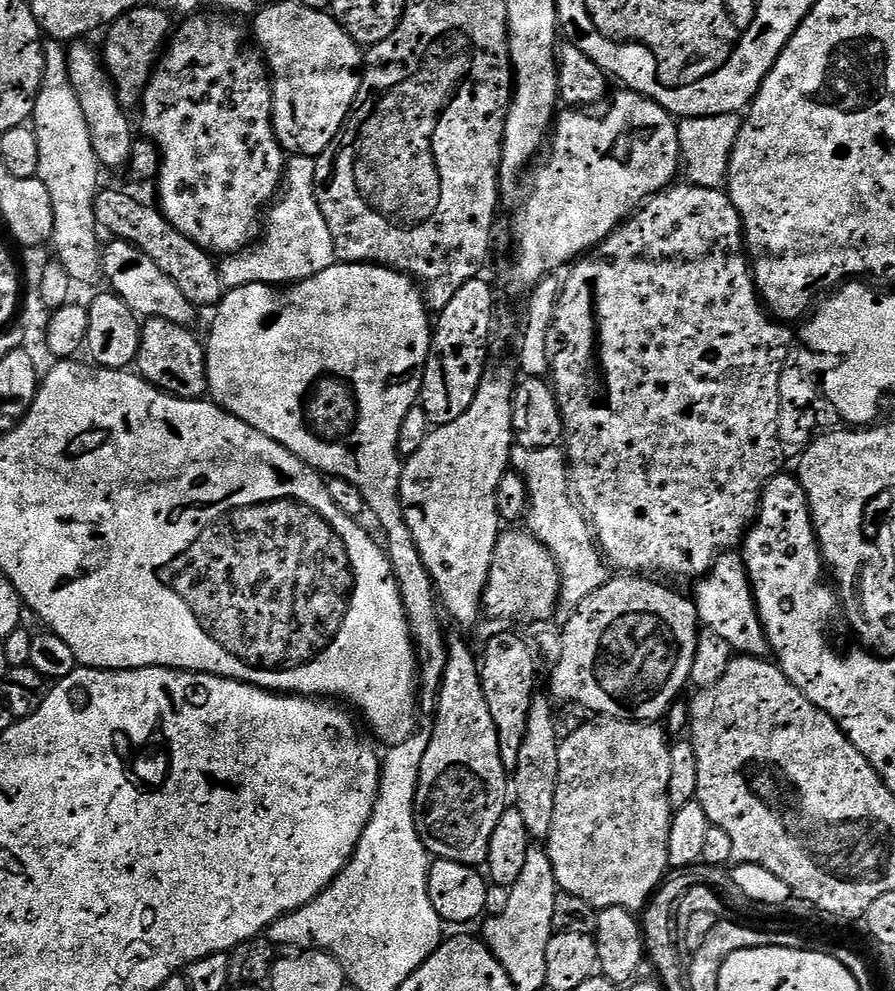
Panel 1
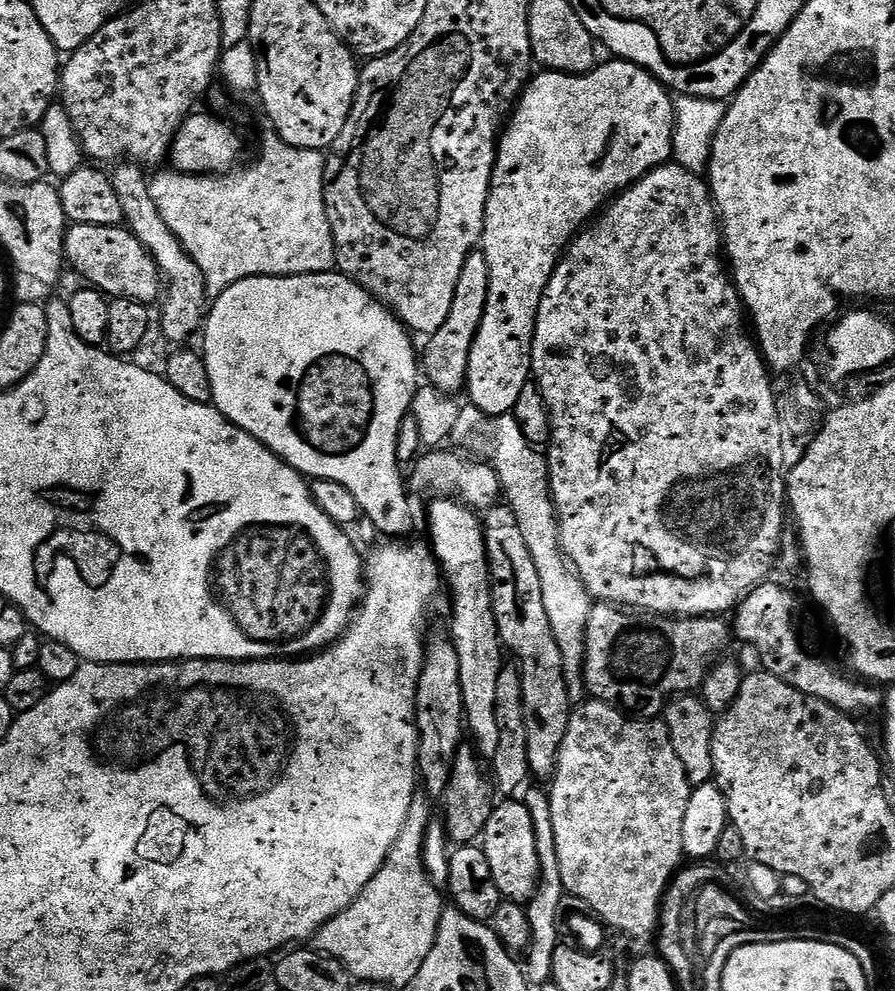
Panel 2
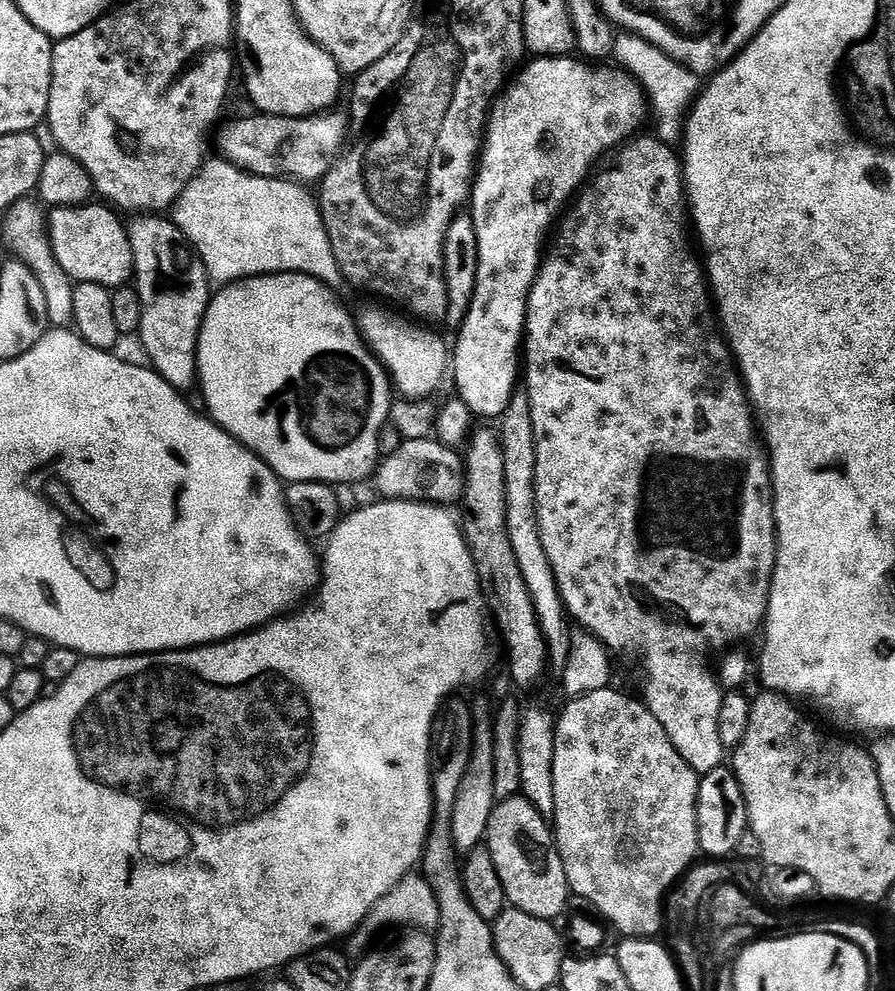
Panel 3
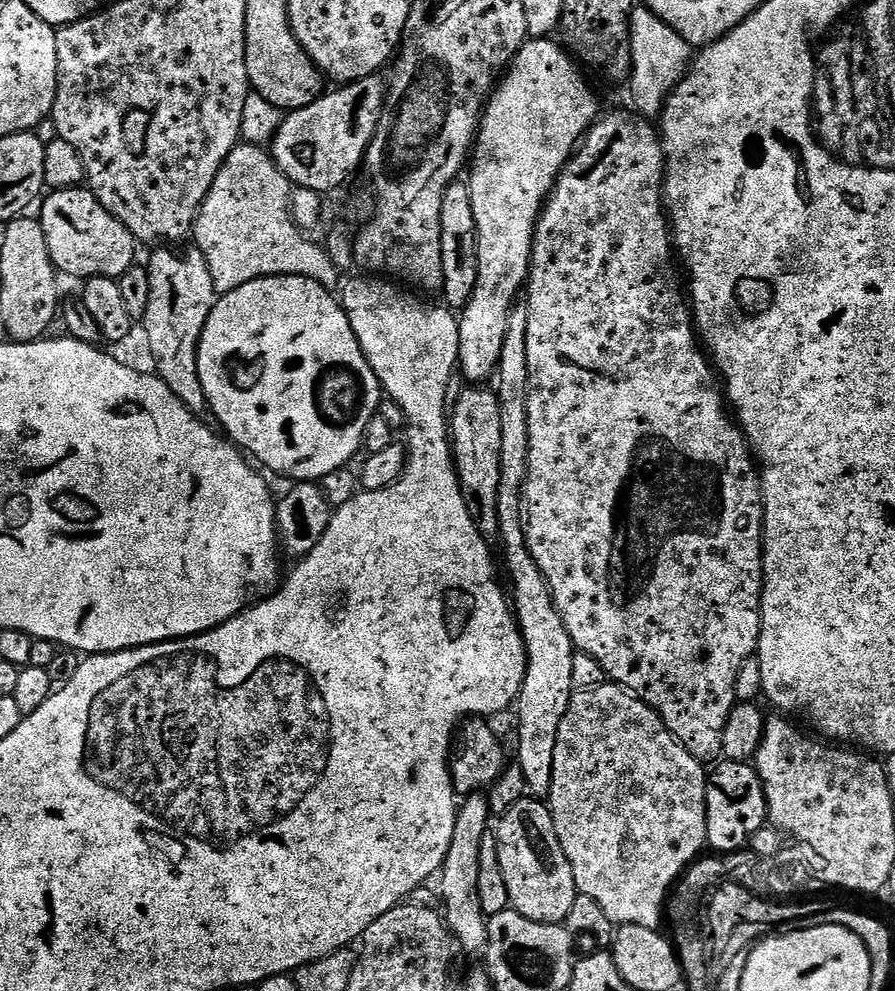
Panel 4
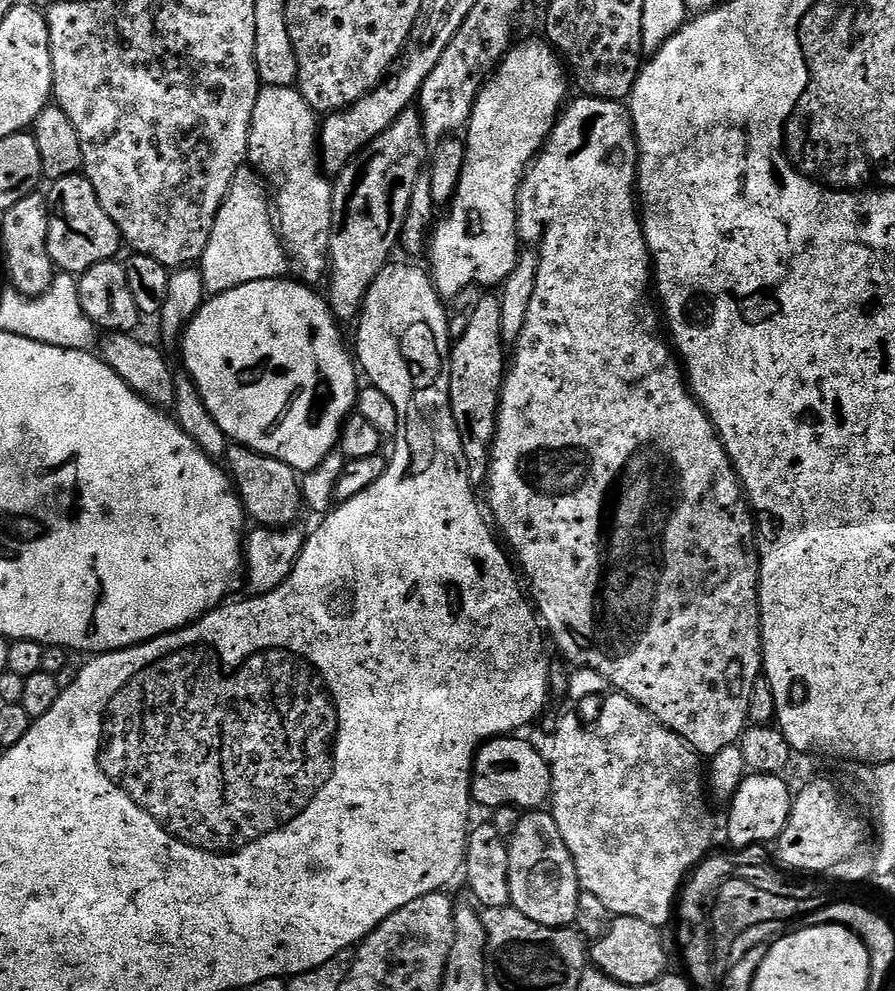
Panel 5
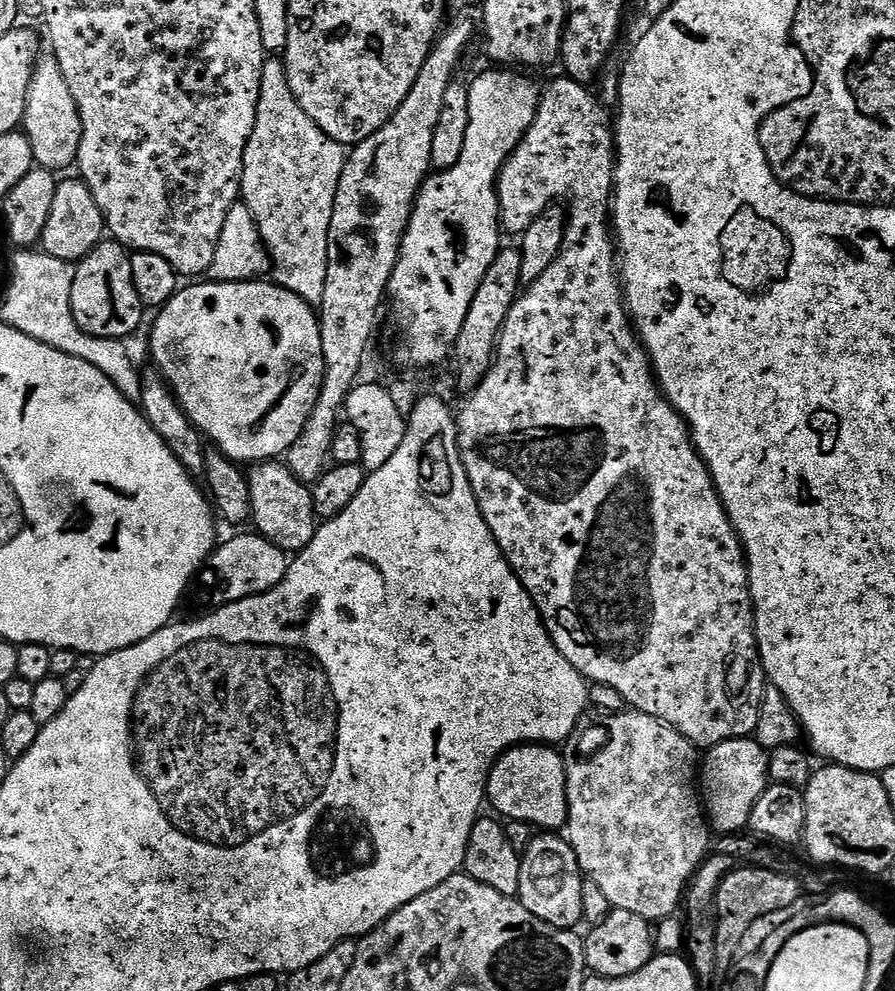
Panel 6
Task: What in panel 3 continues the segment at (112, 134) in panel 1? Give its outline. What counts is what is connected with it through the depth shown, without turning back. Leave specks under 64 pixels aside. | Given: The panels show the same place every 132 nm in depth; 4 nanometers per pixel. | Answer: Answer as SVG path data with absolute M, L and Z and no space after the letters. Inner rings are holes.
M140 214L133 224L127 225L130 250L134 254L134 287L142 302L142 322L138 339L148 351L151 367L167 382L171 388L185 390L198 380L196 351L200 341L200 331L204 325L204 316L208 313L208 303L214 295L214 285L208 278L208 271L196 247L182 234L175 219L160 214Z

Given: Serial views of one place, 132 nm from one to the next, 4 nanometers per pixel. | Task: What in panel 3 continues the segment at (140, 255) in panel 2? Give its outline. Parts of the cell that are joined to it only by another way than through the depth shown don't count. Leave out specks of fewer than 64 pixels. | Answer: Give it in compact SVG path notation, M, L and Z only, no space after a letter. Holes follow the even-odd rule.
M96 203L79 208L51 209L47 219L48 236L62 270L66 270L73 281L101 284L103 288L115 290L125 287L133 279L134 254L130 250L125 221L120 221L111 207Z

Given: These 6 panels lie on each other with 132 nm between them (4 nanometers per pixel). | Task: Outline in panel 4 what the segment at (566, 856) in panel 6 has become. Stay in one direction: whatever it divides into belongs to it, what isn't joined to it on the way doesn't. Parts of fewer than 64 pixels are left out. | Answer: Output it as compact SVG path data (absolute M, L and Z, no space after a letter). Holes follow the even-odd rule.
M525 798L514 802L510 810L506 810L500 817L500 825L495 825L494 835L496 845L500 851L500 865L504 867L504 877L510 890L509 905L518 914L530 918L534 922L547 924L564 924L570 910L574 910L577 898L574 870L562 850L562 842L558 842L558 830L554 830L552 809L540 798Z

